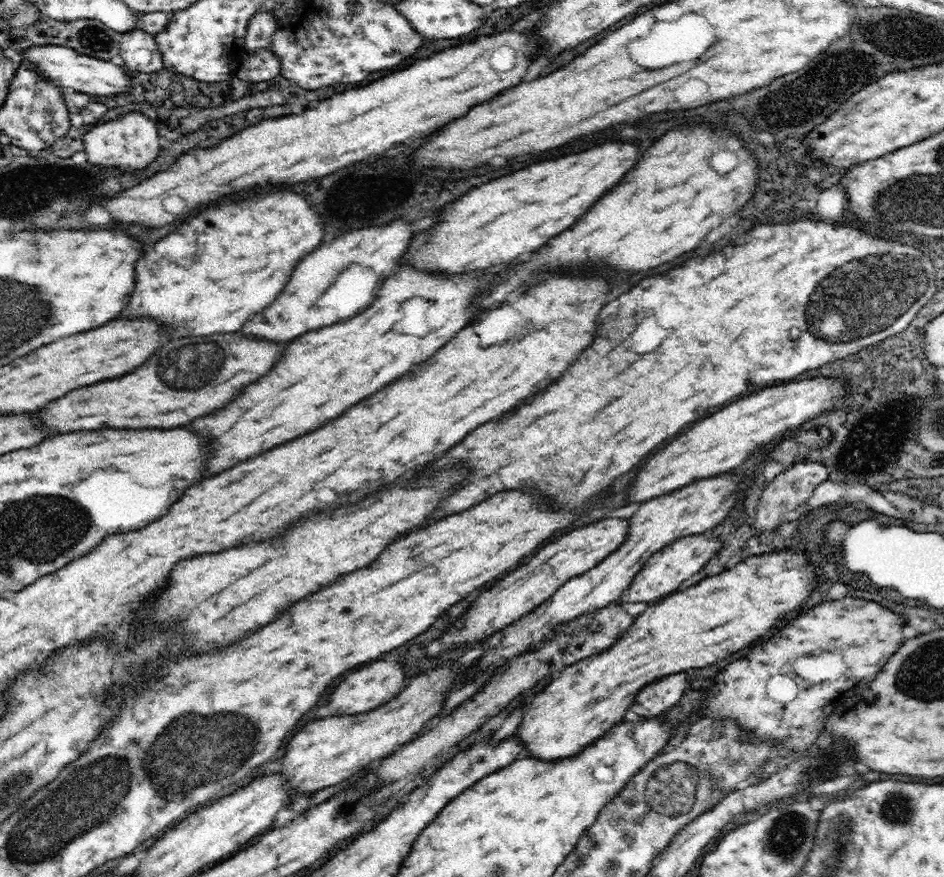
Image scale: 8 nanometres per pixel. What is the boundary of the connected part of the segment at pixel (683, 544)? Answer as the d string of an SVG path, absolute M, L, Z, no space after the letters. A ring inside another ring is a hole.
M690 535L676 539L671 545L665 546L652 554L648 562L642 566L642 570L634 577L626 595L629 602L653 602L658 598L664 598L666 594L674 592L684 580L698 574L704 564L717 555L722 548L722 539L715 536Z

